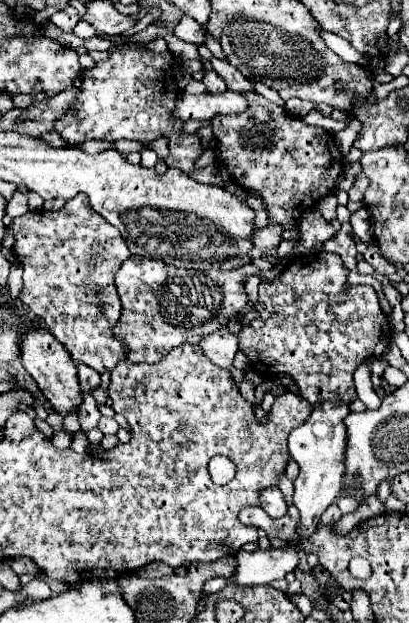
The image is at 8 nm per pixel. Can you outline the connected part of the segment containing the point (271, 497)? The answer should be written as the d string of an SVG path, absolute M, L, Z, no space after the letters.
M266 487L266 489L262 489L260 507L270 517L282 517L282 515L286 515L286 509L288 509L286 503L284 503L284 495L280 493L278 487Z

